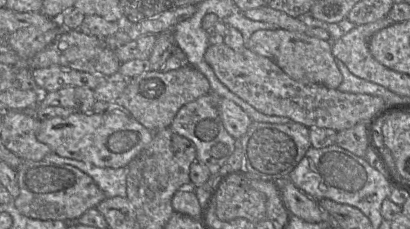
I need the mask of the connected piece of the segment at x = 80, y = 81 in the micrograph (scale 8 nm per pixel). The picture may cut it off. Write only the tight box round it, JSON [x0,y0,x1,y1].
[32,65,108,93]

